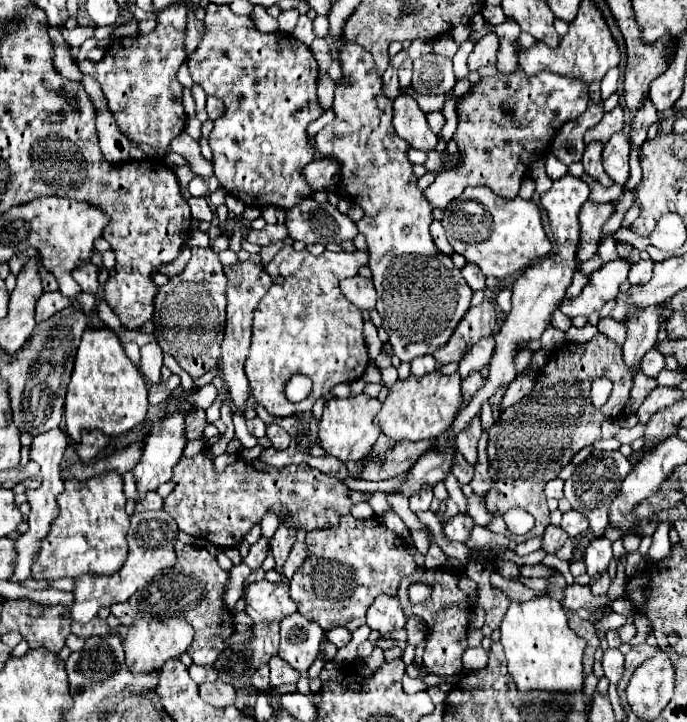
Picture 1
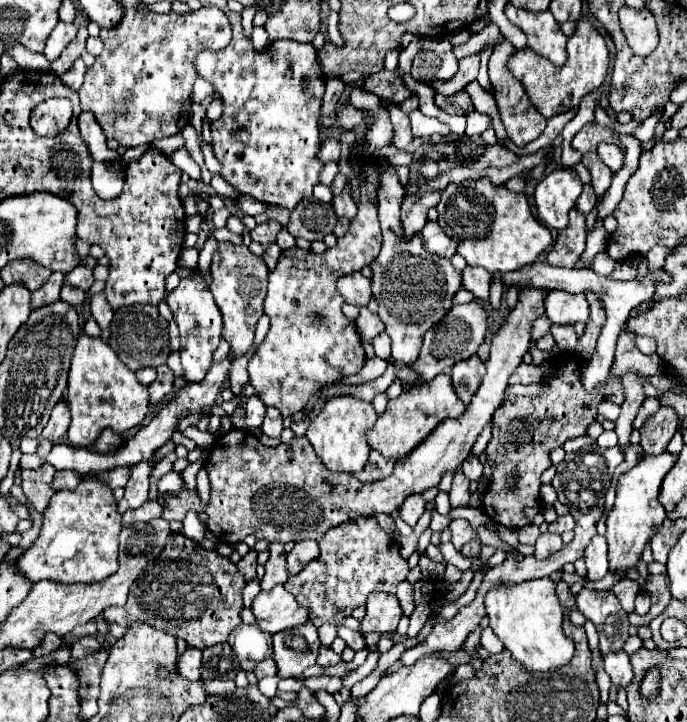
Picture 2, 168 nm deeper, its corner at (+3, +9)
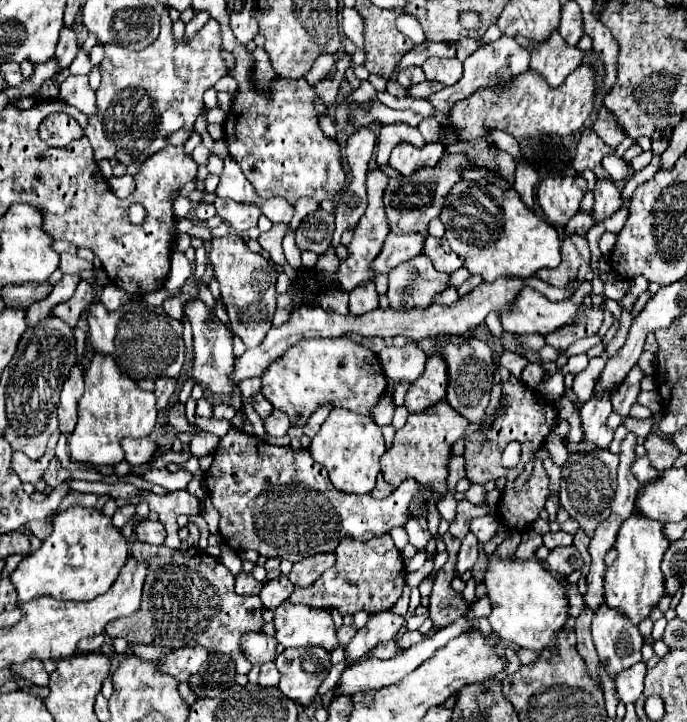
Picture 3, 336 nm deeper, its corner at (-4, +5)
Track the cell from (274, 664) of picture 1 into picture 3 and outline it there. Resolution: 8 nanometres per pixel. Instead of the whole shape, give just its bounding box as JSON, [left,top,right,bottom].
[258,662,280,686]

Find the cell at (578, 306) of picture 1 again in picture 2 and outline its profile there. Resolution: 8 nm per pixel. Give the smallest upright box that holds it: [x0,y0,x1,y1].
[545,290,589,324]

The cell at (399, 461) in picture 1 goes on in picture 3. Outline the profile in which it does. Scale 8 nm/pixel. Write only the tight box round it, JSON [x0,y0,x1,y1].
[370,474,394,498]

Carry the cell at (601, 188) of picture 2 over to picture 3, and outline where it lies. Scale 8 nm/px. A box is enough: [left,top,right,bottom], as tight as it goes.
[594,178,622,222]

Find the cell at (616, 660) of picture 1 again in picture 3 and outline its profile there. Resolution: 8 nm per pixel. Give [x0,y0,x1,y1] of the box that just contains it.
[616,662,646,704]

